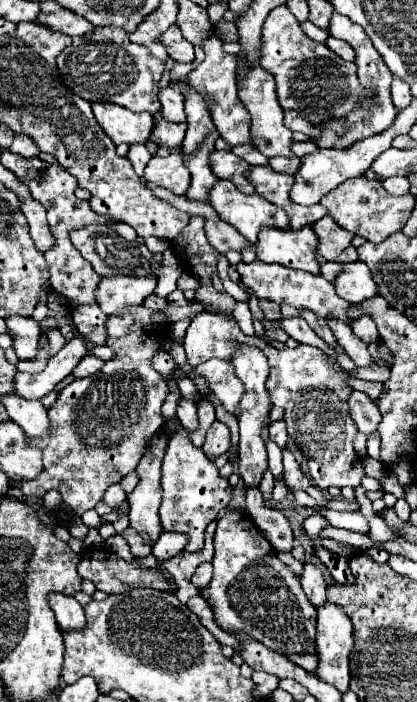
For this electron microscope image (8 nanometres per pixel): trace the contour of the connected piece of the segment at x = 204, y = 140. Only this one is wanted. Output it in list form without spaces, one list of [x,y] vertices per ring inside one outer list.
[[[172,79],[170,85],[174,85],[174,89],[178,89],[184,95],[184,105],[186,105],[186,115],[188,115],[188,131],[182,143],[182,153],[186,157],[186,167],[190,169],[192,175],[192,185],[186,193],[186,199],[190,201],[202,201],[202,203],[210,203],[210,189],[214,187],[214,183],[218,181],[218,177],[212,173],[210,169],[210,153],[214,151],[214,143],[218,139],[218,129],[214,129],[214,121],[210,121],[210,111],[206,109],[206,101],[204,97],[188,83],[180,81],[180,79]]]

